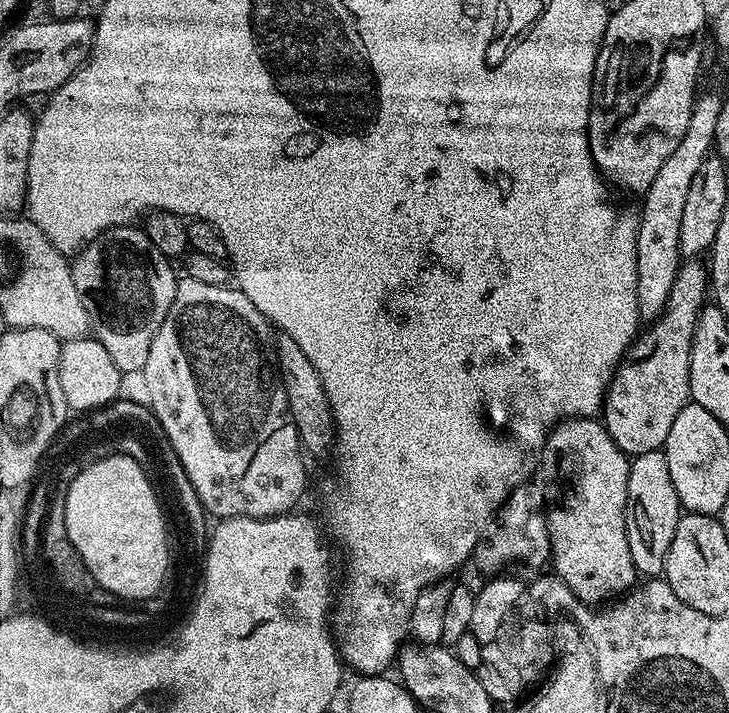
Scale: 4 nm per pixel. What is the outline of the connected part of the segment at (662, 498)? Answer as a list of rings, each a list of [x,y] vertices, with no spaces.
[[[663,449],[633,457],[628,472],[628,541],[630,558],[634,558],[634,566],[641,577],[656,578],[663,573],[666,554],[670,554],[670,542],[674,542],[674,530],[678,530],[681,515],[678,490],[674,490]]]

